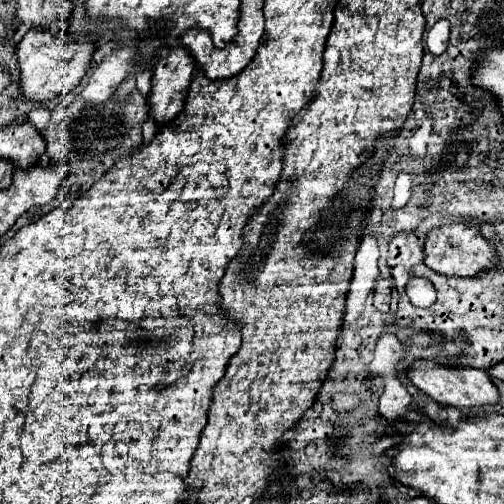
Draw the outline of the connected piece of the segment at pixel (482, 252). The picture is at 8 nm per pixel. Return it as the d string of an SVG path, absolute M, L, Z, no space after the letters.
M453 221L441 227L433 227L425 241L425 261L429 269L445 277L479 277L497 267L497 249L481 235L479 225L467 225L465 221Z

